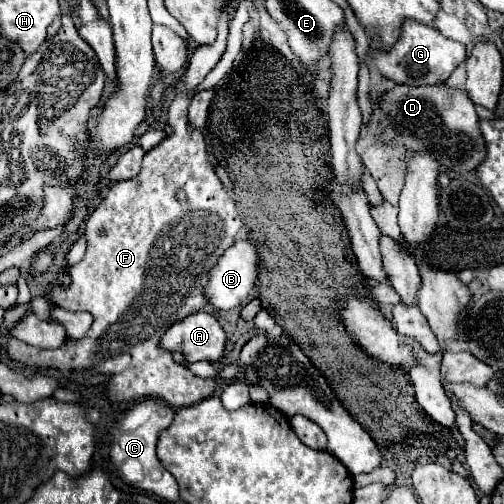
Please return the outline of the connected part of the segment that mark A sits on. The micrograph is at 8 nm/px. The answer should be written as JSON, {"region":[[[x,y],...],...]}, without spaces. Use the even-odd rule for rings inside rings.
{"region":[[[196,311],[182,321],[176,321],[160,339],[160,347],[174,353],[182,353],[190,363],[212,361],[216,363],[224,355],[226,333],[206,311]]]}

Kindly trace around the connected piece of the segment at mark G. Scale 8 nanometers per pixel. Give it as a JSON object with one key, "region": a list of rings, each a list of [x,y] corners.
{"region":[[[408,19],[402,25],[400,39],[392,51],[384,53],[378,51],[376,45],[372,45],[370,63],[390,81],[394,83],[406,83],[406,85],[438,85],[444,83],[452,71],[466,59],[466,47],[458,41],[446,39],[438,29],[430,25],[422,25],[418,21]]]}

